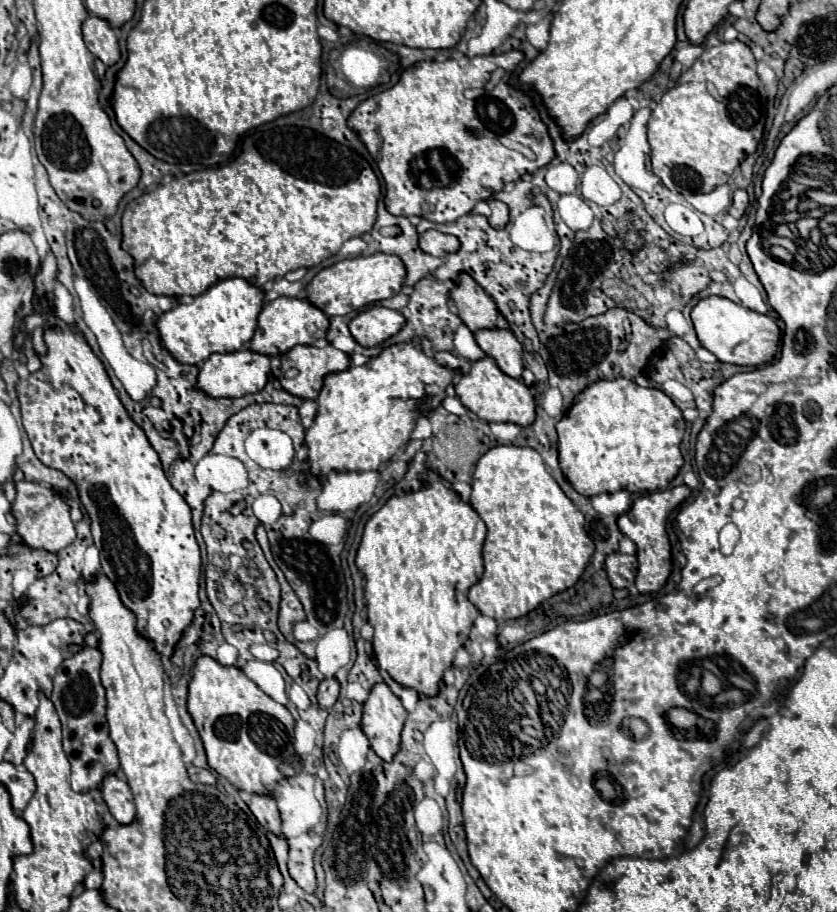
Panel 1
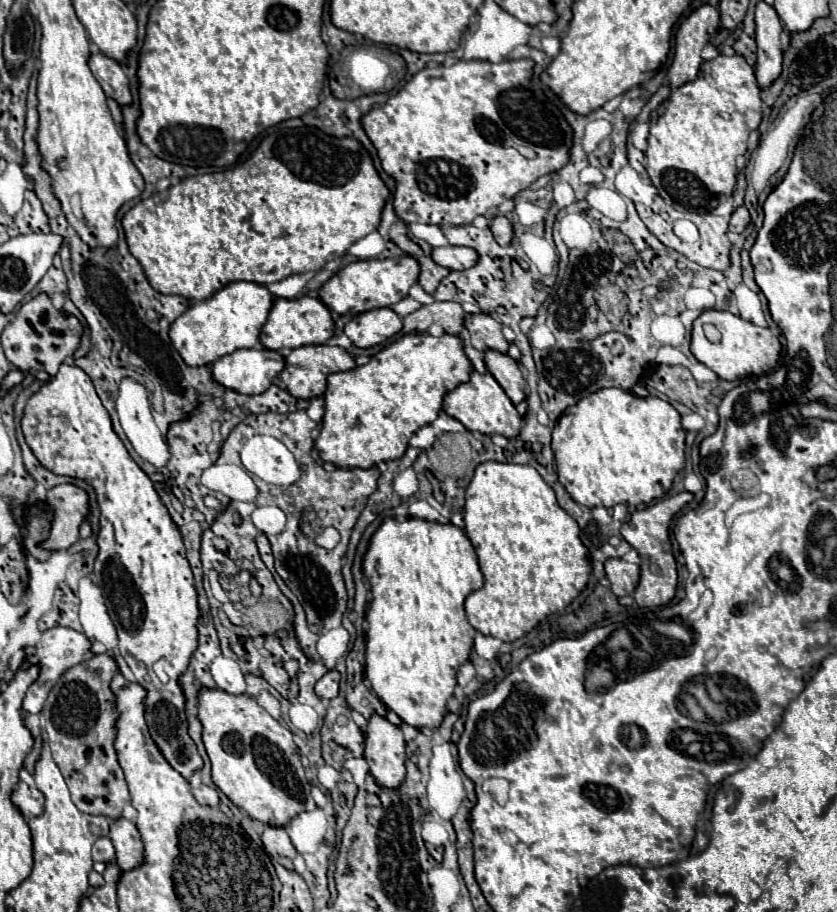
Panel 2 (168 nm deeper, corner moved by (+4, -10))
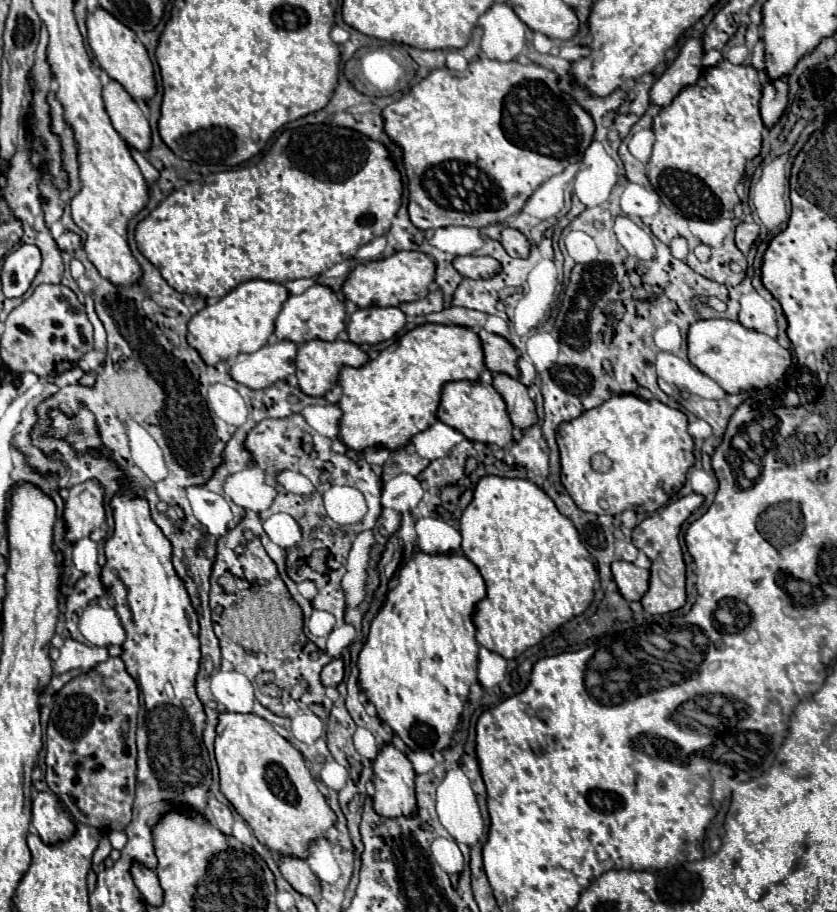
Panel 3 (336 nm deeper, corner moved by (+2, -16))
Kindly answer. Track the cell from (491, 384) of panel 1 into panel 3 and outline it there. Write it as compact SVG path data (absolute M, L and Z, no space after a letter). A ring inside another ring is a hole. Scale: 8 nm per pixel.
M480 380L474 382L448 382L442 390L442 400L438 406L438 420L462 432L468 440L496 444L500 448L512 444L512 422L506 412L506 404L502 396L494 390L492 384L482 384Z

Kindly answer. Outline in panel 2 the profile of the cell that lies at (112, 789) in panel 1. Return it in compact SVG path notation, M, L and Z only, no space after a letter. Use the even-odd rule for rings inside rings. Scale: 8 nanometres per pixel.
M120 816L114 820L110 824L108 838L116 848L116 864L122 870L132 870L138 862L142 862L142 840L136 826L128 818Z

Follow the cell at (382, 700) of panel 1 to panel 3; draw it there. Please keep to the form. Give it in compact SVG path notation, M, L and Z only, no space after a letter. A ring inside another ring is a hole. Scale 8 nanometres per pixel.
M392 744L384 746L374 760L374 810L382 818L412 818L416 814L414 778L410 760Z

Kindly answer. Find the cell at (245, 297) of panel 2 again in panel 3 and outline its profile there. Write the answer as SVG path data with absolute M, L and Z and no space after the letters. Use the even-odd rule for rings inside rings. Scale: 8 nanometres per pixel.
M248 280L242 282L238 288L230 290L224 298L208 304L204 310L200 310L188 324L188 344L196 348L206 364L216 364L226 358L234 358L242 352L256 352L262 346L268 344L268 338L274 334L274 320L282 308L282 304L288 300L290 292L284 284L270 282L270 280Z

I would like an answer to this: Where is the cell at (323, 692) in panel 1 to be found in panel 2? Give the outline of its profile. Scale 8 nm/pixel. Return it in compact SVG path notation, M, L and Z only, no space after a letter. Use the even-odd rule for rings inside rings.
M336 670L326 672L318 682L316 682L316 694L320 700L332 700L338 696L338 680L340 674Z

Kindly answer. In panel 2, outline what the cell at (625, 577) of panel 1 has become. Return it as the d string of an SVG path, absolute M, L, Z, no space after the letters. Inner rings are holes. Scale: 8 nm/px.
M612 558L606 564L606 578L610 580L610 588L616 596L624 596L618 599L619 603L625 607L635 604L634 594L640 578L640 568L638 564L628 564L622 558Z

